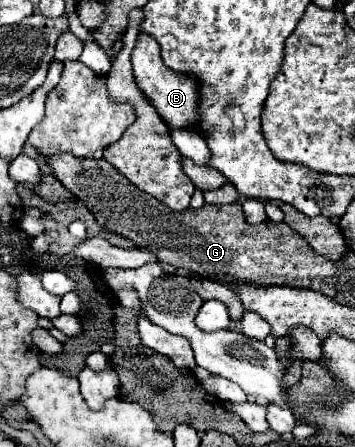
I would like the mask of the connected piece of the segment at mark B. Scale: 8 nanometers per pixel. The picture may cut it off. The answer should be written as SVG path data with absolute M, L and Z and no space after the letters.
M139 33L133 55L133 75L137 87L147 95L151 105L157 109L161 119L167 123L171 129L195 129L197 127L197 105L199 105L199 83L197 79L185 75L185 73L175 73L169 67L165 67L161 53L159 53L159 43L151 35Z

